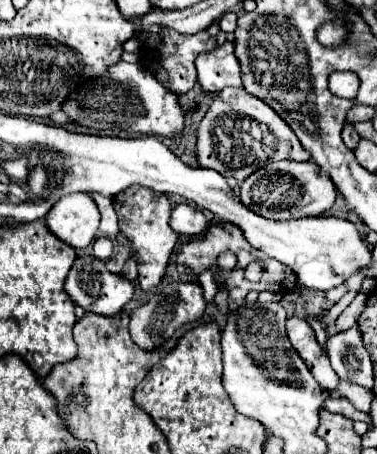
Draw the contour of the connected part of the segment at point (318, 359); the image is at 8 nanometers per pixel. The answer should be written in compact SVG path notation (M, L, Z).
M291 316L287 320L287 336L293 344L293 348L303 356L303 362L307 368L311 368L311 374L325 390L335 390L339 384L339 376L331 368L327 360L327 352L321 348L321 344L315 338L313 328L307 324L307 320Z

